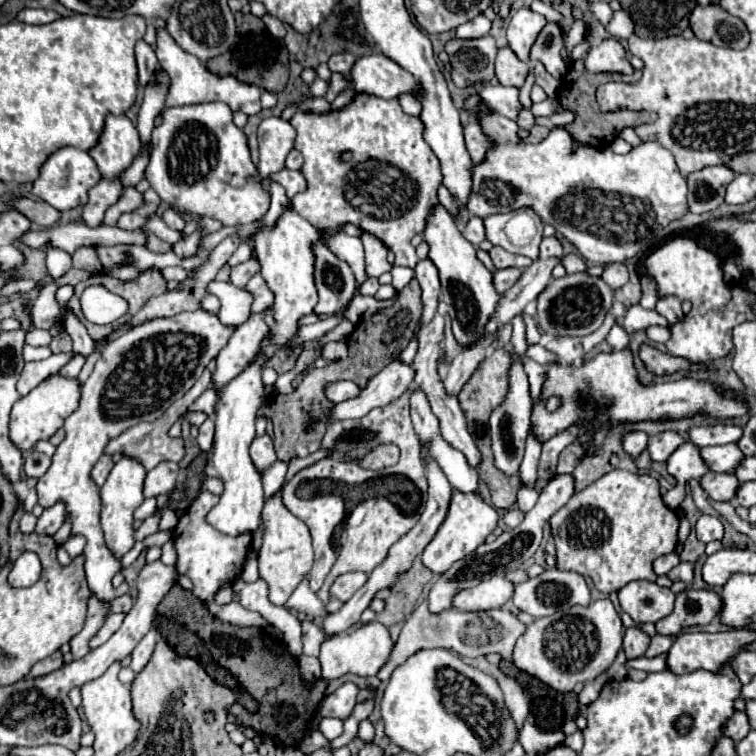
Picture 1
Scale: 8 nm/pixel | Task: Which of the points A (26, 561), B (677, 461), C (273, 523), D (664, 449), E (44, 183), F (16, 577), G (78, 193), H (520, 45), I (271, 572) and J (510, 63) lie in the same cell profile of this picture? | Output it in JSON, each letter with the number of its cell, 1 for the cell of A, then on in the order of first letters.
{"A":1,"B":2,"C":3,"D":4,"E":5,"F":1,"G":5,"H":6,"I":3,"J":7}

